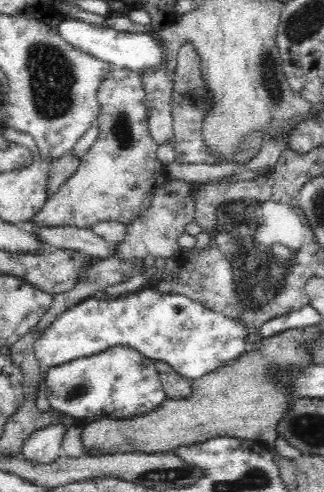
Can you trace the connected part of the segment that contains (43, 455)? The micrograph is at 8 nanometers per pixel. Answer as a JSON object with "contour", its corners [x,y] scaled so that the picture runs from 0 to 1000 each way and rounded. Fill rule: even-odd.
{"contour":[[[157,862],[108,874],[68,909],[71,931],[99,945],[157,945],[194,925],[188,900],[204,870],[198,862]]]}

